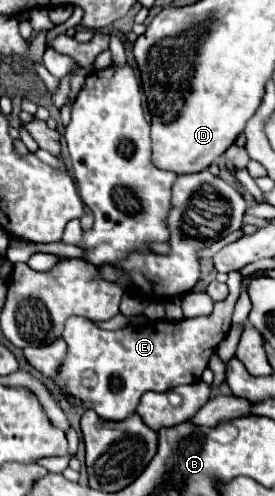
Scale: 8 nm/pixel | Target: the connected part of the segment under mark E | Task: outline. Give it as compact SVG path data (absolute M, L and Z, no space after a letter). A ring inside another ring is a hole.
M241 272L229 274L227 300L215 302L213 312L207 316L183 318L179 322L145 322L115 332L101 330L87 318L71 316L63 330L69 354L55 382L61 390L81 400L83 408L95 410L105 420L125 420L135 412L143 392L165 392L179 384L193 384L201 380L209 358L231 328L231 314L241 292L241 278Z

